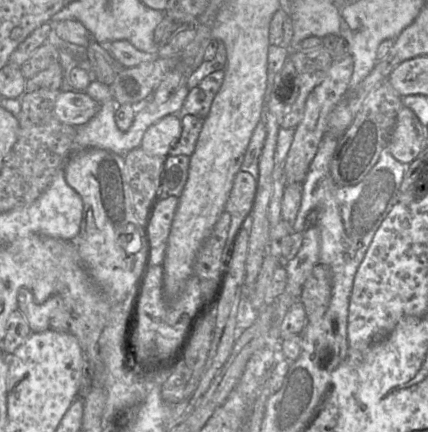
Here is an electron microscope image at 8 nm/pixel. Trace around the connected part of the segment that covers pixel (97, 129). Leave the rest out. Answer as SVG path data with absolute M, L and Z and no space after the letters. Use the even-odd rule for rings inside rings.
M97 80L91 81L85 92L99 104L98 112L85 124L77 127L77 133L71 146L71 157L75 156L78 151L91 150L95 148L108 150L126 157L134 148L140 147L140 131L134 130L134 124L127 131L121 131L115 122L116 102L110 91L110 87Z

